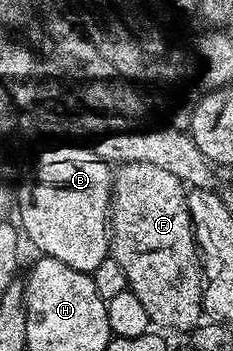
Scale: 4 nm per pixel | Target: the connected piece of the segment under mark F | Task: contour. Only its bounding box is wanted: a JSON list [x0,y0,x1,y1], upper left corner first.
[109,162,204,333]

